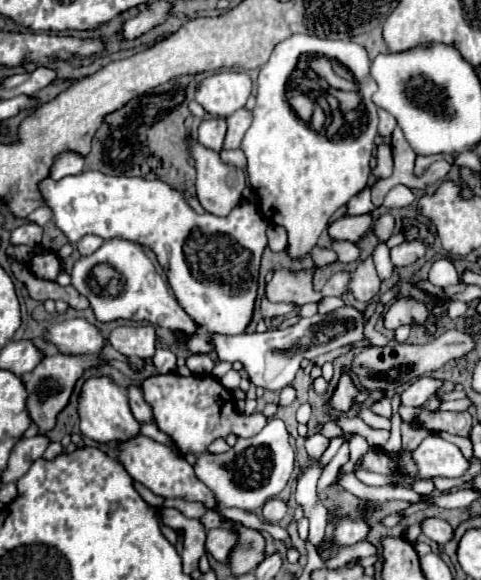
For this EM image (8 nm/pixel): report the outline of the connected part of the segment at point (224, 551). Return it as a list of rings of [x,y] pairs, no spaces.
[[[224,528],[208,530],[206,538],[206,550],[222,564],[230,564],[230,548],[238,544],[238,532],[230,532]]]

